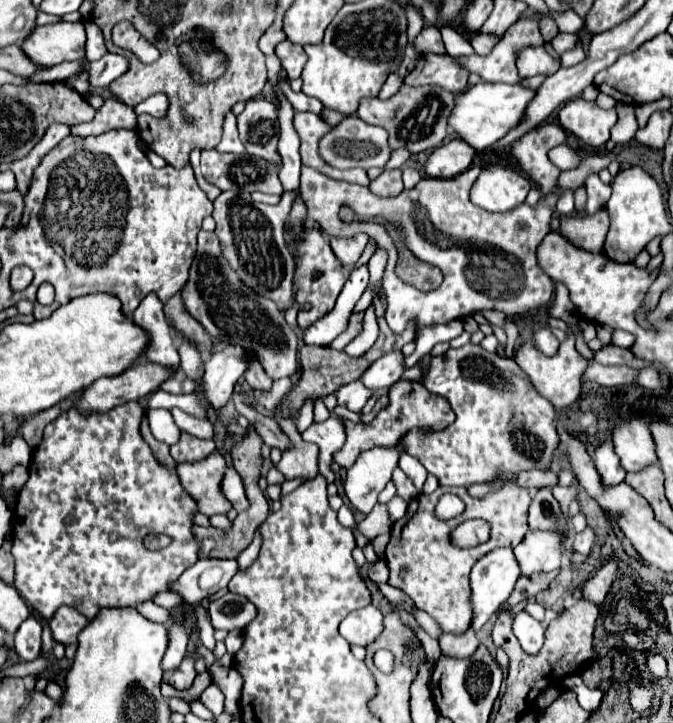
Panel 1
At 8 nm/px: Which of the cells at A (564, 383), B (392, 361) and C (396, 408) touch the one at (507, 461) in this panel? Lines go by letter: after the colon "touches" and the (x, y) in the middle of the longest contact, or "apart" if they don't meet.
A: touches (534, 386)
B: apart
C: touches (448, 403)

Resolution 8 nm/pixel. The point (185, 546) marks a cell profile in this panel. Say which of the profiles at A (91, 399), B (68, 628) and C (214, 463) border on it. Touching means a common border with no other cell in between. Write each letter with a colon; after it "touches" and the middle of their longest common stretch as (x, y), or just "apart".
A: touches (106, 410)
B: touches (73, 608)
C: touches (187, 491)

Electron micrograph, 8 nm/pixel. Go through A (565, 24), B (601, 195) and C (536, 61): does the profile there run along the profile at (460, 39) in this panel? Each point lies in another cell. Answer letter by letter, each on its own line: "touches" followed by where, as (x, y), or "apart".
A: apart
B: apart
C: apart

